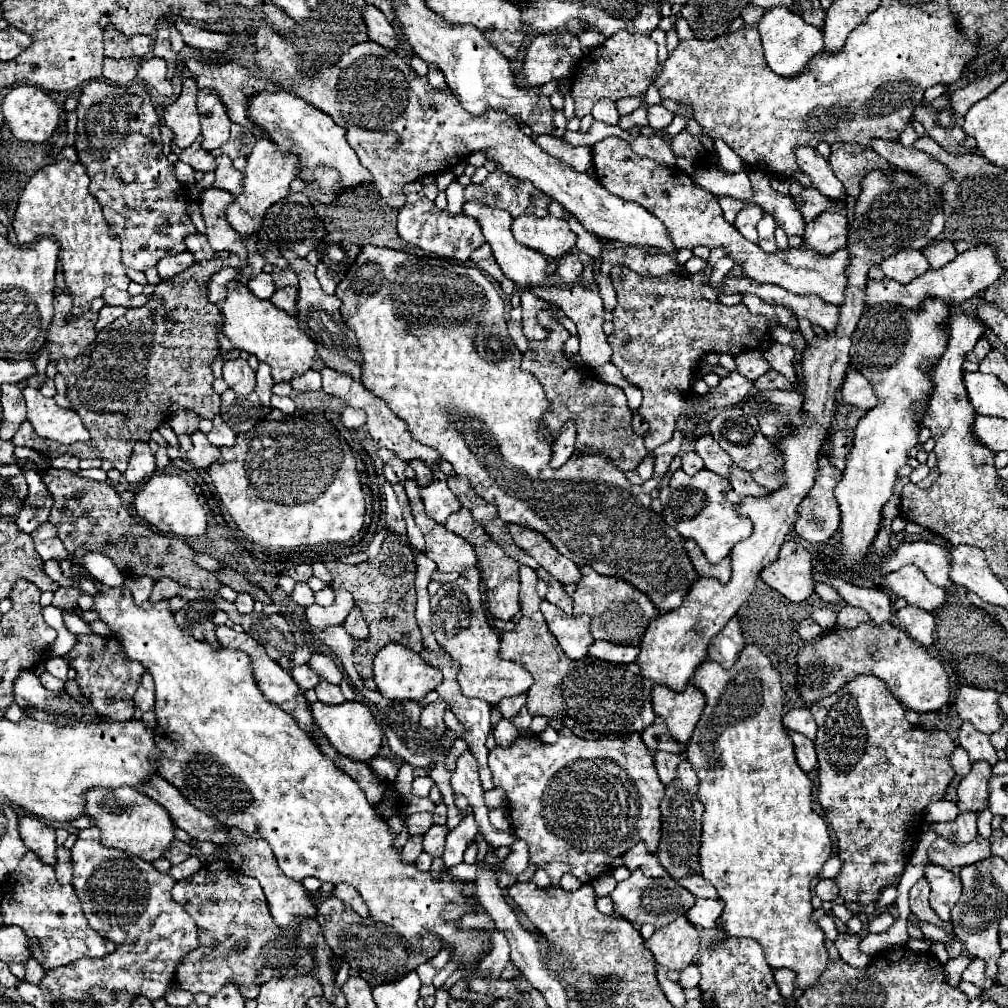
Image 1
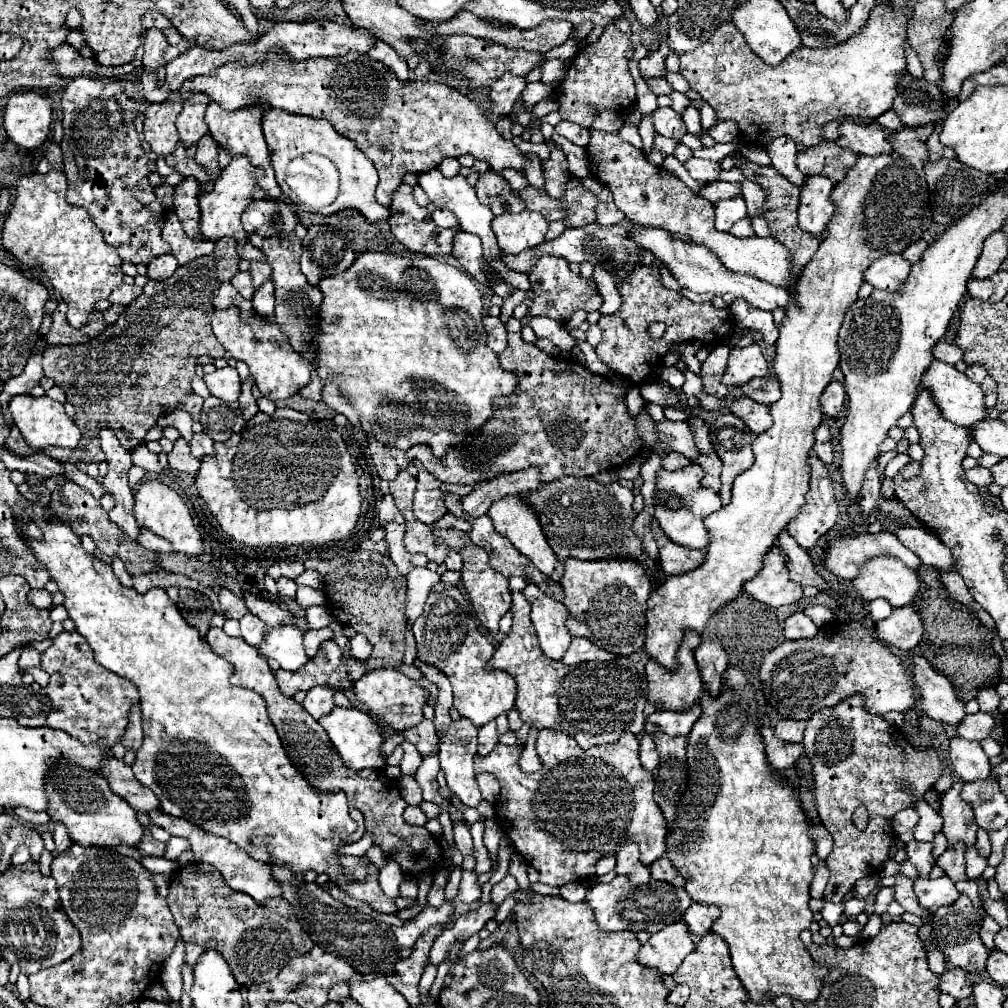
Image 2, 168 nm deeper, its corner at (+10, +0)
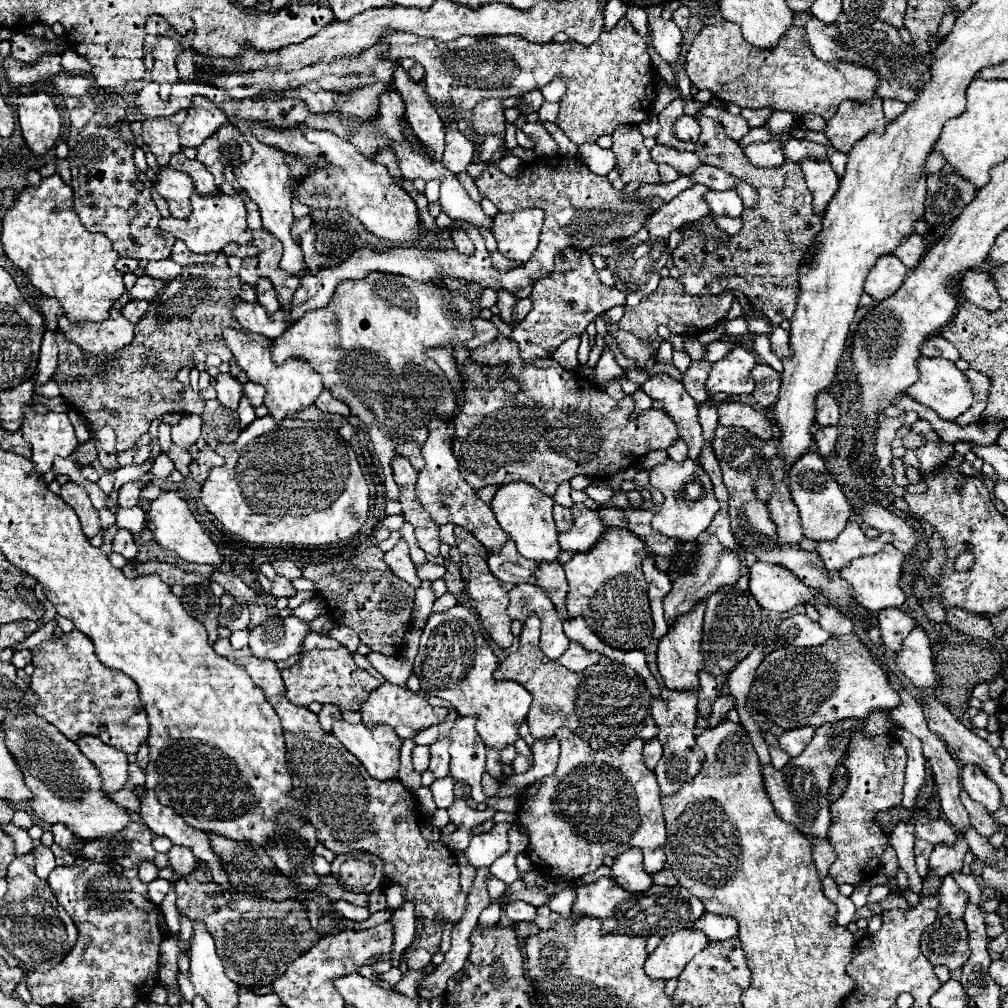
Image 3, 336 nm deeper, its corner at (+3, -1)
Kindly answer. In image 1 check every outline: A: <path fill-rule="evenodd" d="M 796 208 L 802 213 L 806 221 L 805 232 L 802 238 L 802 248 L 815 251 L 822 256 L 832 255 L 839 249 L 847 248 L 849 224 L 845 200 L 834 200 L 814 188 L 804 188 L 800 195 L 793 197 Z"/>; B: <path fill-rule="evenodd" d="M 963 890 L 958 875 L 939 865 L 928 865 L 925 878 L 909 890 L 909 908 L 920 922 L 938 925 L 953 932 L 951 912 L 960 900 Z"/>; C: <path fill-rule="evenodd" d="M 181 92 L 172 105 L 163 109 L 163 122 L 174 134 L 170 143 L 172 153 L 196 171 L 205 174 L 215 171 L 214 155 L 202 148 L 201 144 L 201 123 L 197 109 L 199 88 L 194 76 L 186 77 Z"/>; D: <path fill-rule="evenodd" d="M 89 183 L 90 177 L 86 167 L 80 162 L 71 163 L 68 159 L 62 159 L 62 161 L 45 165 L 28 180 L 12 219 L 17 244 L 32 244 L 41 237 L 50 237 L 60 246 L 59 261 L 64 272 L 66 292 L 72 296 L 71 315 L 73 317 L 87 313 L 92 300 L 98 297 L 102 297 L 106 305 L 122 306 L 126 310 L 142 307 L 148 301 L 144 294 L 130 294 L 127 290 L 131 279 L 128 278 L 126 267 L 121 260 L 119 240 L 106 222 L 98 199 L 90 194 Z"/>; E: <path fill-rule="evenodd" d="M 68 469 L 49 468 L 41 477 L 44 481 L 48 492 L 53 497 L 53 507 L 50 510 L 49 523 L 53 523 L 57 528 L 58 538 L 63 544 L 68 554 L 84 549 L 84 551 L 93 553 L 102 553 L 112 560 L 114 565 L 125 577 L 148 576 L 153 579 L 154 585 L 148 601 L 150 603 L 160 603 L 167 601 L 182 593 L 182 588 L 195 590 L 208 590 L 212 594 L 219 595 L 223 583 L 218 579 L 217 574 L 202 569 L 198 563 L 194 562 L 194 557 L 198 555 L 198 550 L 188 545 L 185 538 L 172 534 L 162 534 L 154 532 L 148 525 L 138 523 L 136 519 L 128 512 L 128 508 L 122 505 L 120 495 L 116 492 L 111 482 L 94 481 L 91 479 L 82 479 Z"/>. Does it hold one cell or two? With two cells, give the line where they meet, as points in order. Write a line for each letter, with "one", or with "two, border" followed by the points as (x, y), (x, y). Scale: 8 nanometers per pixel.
A: two, border (838, 201), (835, 206), (822, 211), (807, 224)
B: two, border (926, 878), (930, 889), (928, 894), (929, 906), (944, 920), (950, 921)
C: two, border (199, 136), (192, 144), (185, 147), (177, 146), (173, 140)
D: two, border (126, 290), (110, 285), (102, 292), (101, 296)
E: two, border (155, 582), (160, 578), (168, 577), (183, 587)

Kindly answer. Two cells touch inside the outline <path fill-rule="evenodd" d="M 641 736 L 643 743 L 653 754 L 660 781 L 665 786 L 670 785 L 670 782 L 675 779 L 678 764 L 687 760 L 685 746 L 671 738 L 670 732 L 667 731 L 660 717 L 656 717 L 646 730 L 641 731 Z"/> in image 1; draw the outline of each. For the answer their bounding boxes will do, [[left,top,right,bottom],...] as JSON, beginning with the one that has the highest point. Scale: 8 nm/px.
[[641,717,685,754],[653,751,687,786]]

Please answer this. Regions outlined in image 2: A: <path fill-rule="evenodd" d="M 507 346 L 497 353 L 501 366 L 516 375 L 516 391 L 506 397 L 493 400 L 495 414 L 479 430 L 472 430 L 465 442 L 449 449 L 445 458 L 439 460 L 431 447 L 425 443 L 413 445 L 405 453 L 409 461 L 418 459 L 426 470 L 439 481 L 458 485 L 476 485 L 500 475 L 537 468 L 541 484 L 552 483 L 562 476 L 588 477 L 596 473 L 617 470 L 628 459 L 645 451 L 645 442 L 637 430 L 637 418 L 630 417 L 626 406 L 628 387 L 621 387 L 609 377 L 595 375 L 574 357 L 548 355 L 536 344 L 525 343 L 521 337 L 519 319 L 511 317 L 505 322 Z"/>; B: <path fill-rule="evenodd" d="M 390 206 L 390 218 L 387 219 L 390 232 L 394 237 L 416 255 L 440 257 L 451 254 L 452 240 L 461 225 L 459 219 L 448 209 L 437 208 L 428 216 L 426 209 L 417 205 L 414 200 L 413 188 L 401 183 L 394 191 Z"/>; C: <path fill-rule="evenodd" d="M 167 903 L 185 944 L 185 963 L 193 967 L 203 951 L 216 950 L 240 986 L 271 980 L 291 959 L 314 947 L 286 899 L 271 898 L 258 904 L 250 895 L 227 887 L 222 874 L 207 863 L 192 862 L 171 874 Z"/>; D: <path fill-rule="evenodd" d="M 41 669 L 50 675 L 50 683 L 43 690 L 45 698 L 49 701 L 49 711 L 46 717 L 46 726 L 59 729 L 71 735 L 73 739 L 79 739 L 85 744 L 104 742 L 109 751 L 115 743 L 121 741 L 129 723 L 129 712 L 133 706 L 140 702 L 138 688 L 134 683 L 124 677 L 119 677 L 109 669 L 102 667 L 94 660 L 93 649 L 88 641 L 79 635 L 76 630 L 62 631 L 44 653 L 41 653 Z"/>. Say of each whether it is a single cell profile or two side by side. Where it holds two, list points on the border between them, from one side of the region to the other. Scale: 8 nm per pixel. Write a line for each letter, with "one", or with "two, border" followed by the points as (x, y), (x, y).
A: one
B: two, border (428, 216), (437, 225), (457, 227), (459, 229)
C: one
D: one

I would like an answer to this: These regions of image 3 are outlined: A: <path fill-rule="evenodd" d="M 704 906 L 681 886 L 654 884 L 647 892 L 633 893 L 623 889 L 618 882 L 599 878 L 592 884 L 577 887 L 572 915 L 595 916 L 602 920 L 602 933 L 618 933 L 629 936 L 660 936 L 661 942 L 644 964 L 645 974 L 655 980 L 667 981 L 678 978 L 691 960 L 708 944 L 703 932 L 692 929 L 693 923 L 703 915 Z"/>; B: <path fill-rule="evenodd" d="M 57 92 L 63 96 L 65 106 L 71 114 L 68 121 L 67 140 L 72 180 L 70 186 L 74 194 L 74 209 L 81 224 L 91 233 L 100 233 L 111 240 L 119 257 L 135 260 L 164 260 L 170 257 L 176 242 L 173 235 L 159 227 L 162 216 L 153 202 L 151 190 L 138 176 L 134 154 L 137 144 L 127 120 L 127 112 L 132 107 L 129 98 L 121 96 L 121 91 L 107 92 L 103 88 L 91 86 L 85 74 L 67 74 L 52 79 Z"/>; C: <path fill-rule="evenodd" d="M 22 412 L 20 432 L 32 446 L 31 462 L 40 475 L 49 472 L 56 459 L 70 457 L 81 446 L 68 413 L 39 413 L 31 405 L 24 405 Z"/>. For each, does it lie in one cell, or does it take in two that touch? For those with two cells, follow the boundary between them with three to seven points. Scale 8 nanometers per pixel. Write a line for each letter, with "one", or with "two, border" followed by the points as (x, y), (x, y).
A: two, border (691, 928), (677, 929), (661, 937)
B: one
C: one

